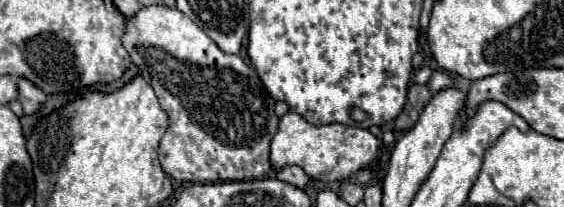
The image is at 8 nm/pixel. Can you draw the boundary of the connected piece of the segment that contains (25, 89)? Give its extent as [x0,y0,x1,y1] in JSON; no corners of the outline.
[18,78,46,114]

